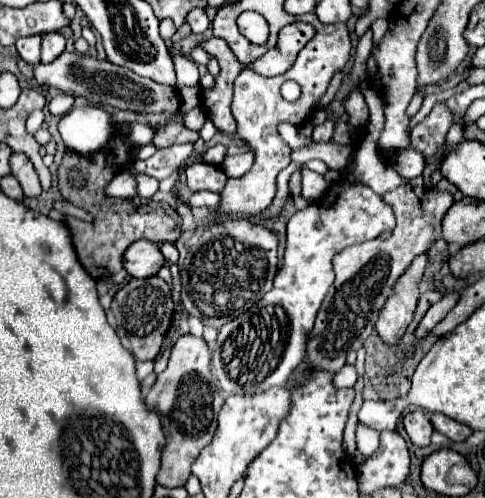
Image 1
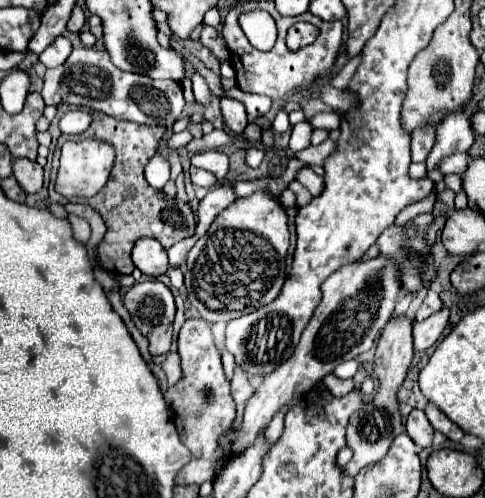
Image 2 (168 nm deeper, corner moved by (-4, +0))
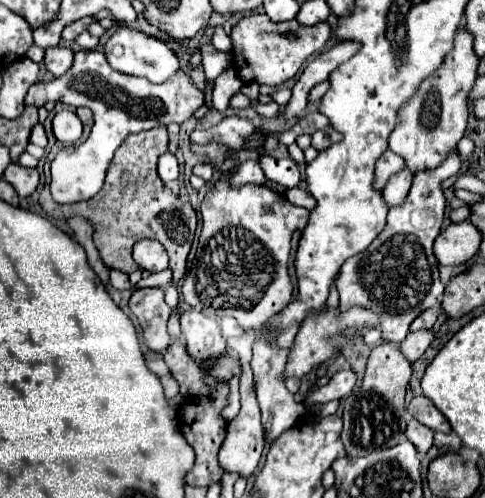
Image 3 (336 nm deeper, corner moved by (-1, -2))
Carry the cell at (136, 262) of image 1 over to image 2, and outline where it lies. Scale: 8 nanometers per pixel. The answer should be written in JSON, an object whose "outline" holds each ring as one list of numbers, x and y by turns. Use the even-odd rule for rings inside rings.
{"outline":[[138,239,132,249,132,261,148,277,160,277,168,269,166,249,156,239]]}

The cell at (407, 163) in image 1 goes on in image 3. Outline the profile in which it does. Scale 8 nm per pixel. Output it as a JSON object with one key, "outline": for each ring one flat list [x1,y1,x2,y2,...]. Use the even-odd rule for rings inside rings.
{"outline":[[403,169,401,173,397,173,389,183,387,187,383,189,383,199,389,207,399,207,403,203,403,199,407,197,409,193,409,187,411,187,411,173,407,169]]}

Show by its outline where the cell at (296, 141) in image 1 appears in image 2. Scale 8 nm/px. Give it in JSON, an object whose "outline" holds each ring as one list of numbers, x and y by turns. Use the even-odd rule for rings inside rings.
{"outline":[[278,109,276,111,276,119,272,123,272,129,280,135,284,135,286,131,290,131,290,121,288,121,288,113,284,109]]}

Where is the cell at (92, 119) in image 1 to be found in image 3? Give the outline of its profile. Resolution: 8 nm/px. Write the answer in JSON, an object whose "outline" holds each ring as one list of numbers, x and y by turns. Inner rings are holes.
{"outline":[[59,111,53,117,53,135,61,143,75,143,81,137,81,121,73,111]]}

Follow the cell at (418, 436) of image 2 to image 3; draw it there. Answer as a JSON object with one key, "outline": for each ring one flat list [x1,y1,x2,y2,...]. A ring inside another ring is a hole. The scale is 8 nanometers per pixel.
{"outline":[[409,419,405,435,417,447,417,451,421,455,425,455,429,451,429,447,433,445,433,431,429,427,425,427,423,423,419,423,417,419]]}

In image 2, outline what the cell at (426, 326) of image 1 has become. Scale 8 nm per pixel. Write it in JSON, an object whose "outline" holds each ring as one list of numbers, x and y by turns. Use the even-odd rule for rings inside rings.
{"outline":[[442,307,438,313,430,315,426,321,414,323,414,349,416,351,428,349,438,341,438,337,442,335,442,331,448,323,448,315,450,315,450,311,446,307]]}

